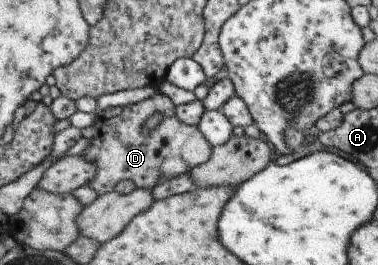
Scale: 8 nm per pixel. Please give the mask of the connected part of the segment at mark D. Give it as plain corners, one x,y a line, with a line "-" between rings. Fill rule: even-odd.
163,93
144,99
138,103
128,104
120,107
109,108
102,112
91,114
93,122
89,127
82,130
82,137
91,138
91,147
81,154
84,160
88,160
96,166
96,175
88,182
97,195
105,194
114,190
115,185
121,181
132,180
136,187
151,189
160,182
189,173
193,167
204,163
210,158
212,146
201,134
195,125
181,122
174,113
174,104
-
154,112
162,114
162,121
148,135
142,135
140,128
145,119

